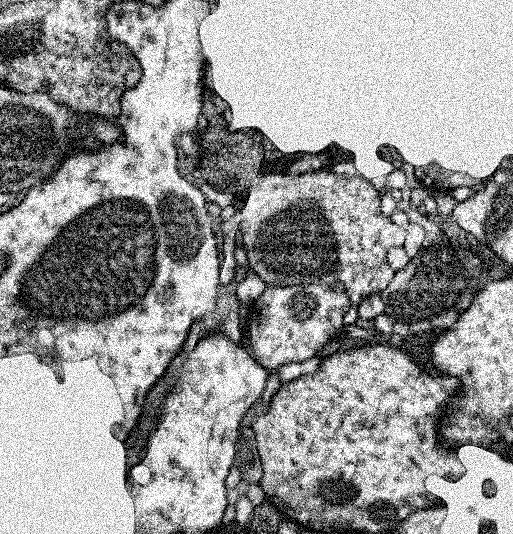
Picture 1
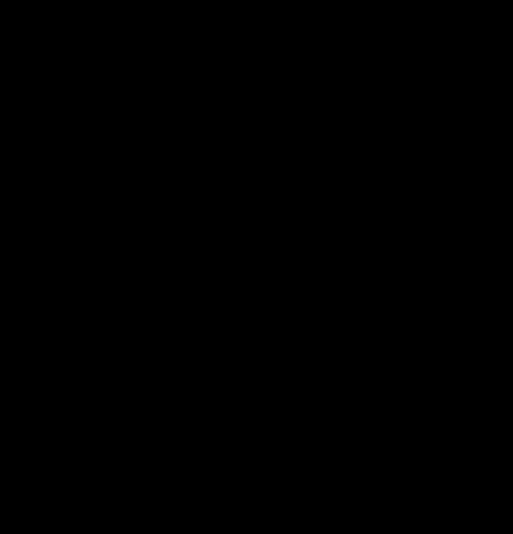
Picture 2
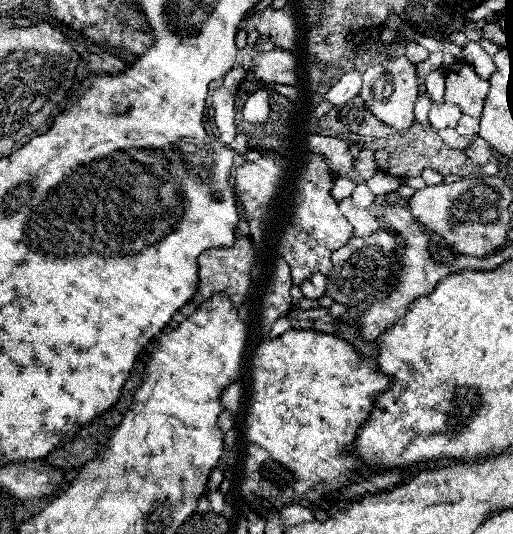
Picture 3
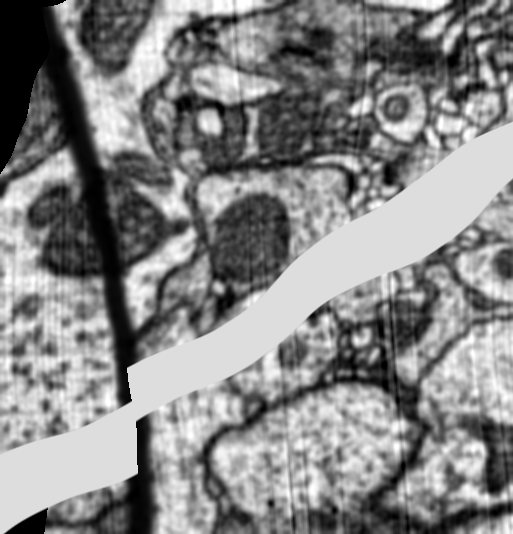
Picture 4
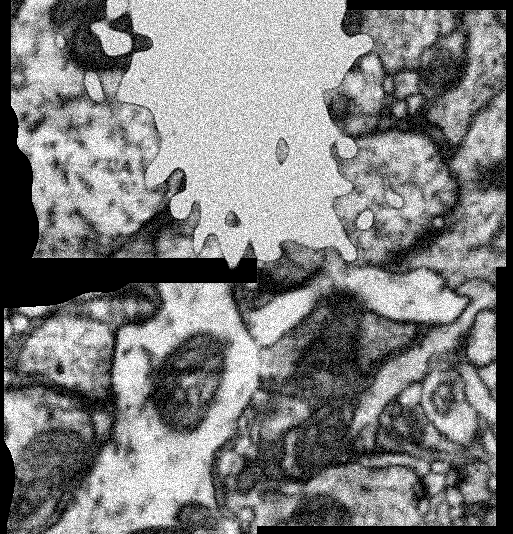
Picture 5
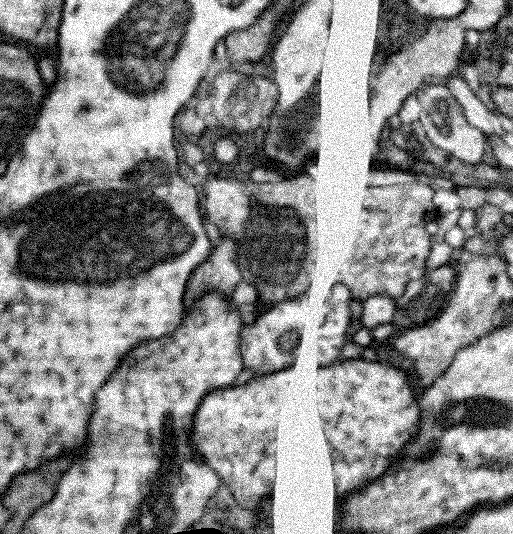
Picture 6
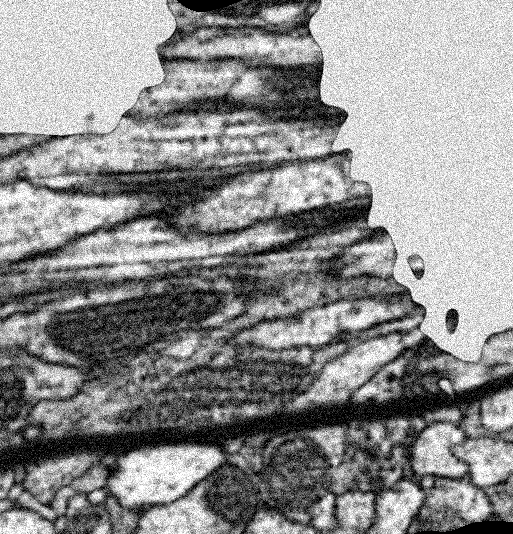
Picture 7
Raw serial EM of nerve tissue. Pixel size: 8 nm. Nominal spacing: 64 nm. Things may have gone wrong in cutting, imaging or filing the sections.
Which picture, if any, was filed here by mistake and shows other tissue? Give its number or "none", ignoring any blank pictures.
7

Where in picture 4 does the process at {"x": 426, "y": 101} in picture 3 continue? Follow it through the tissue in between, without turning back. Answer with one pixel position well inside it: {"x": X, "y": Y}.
{"x": 433, "y": 138}

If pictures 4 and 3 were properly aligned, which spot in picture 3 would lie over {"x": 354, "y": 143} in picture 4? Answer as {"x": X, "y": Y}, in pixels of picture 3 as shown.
{"x": 345, "y": 126}

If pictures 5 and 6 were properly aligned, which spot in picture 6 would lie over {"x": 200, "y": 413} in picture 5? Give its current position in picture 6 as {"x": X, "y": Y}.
{"x": 162, "y": 72}

